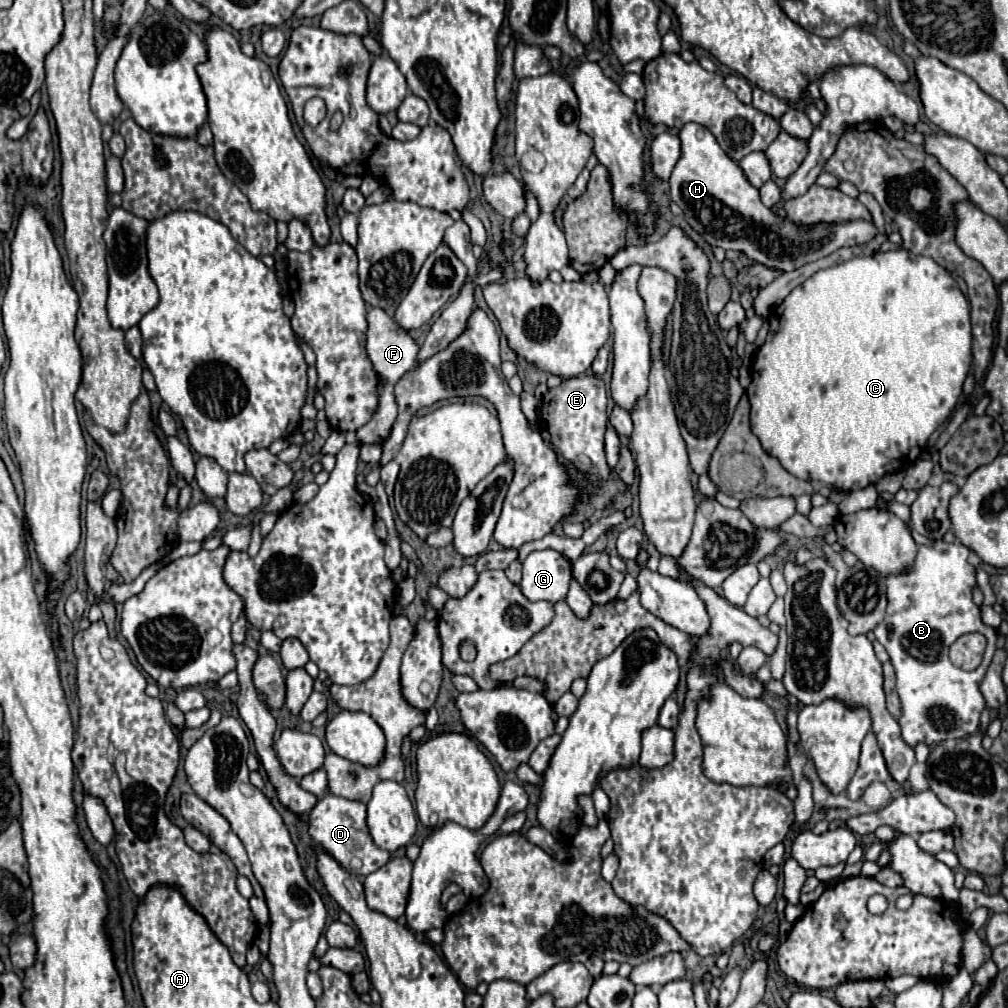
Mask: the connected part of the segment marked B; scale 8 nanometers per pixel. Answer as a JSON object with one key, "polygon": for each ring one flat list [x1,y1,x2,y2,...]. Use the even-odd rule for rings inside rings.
{"polygon":[[935,541,931,545,919,547,917,559,913,569,907,575,897,575,897,577,887,577,887,613,885,619,875,627,875,637,877,641,887,649,889,659,895,667,897,675,897,693,901,699,903,715,899,719,903,739,905,743,915,749,919,743,925,745,937,745,947,739,963,739,973,733,977,733,979,723,981,723,981,711,985,709,983,695,979,691,979,683,993,659,995,653,995,641,997,641,997,631,989,625,983,623,981,619,981,609,973,603,973,589,977,587,977,569,975,565,981,563,980,558,963,543,953,541],[965,633,983,633,987,637,987,649,983,655,983,663,975,671,965,671,959,669,951,663,949,659,949,647]]}

